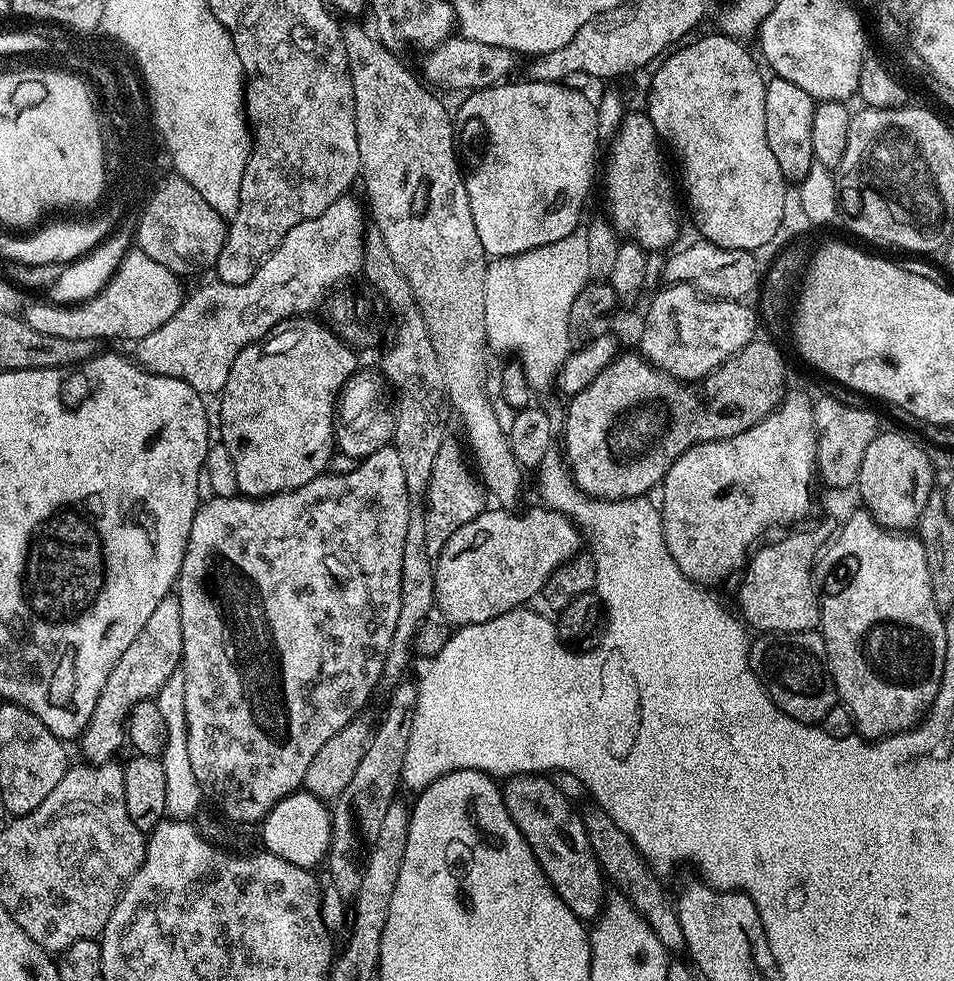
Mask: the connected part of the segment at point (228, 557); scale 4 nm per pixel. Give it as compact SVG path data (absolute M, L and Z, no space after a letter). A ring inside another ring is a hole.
M385 446L378 449L374 454L365 456L349 472L340 472L337 476L325 474L315 476L306 486L298 486L289 492L279 492L277 496L266 496L253 498L243 494L232 497L220 497L213 495L201 503L200 509L194 514L194 522L190 526L190 538L186 546L186 554L182 558L182 570L178 581L178 599L182 610L182 671L184 674L184 685L186 686L186 726L188 727L188 753L190 754L190 766L194 766L194 778L198 782L201 793L208 796L229 816L240 824L252 824L263 821L279 800L286 798L292 792L297 791L303 785L306 778L306 770L310 770L310 762L314 762L314 754L338 734L338 730L345 728L352 720L361 715L360 712L368 704L376 684L381 683L384 675L384 663L386 654L390 650L390 642L394 638L394 630L398 622L398 610L402 606L402 550L406 546L406 530L408 529L408 514L410 501L406 490L406 474L402 471L402 462L398 458L398 450L395 446Z

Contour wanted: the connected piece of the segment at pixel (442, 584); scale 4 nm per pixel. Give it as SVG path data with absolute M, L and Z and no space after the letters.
M537 506L519 516L516 510L493 509L454 530L434 560L435 607L445 621L456 626L481 624L527 605L543 593L554 570L582 552L581 529L564 512Z

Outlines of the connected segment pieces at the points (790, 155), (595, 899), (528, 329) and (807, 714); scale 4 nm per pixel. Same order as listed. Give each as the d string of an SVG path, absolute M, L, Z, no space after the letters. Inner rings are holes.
M772 78L764 85L766 90L766 142L778 161L778 170L782 170L785 181L799 182L813 166L812 147L810 146L810 126L814 126L814 110L817 101L813 100L802 86Z
M512 774L507 777L508 785L502 791L506 810L526 838L530 850L538 858L546 878L554 890L570 906L570 910L579 920L592 922L599 917L605 903L605 877L601 864L596 860L586 838L586 826L580 820L580 812L573 801L566 799L551 782L540 774Z
M571 232L550 246L493 259L486 270L486 334L493 353L513 352L534 390L552 388L570 351L568 323L574 298L590 283L584 232Z
M819 631L778 632L767 637L761 650L764 659L762 679L768 695L790 718L809 726L823 721L824 715L838 702L836 682L828 666L828 651Z

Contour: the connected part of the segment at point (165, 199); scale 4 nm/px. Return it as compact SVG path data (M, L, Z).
M175 174L169 176L169 180L155 185L158 197L146 204L136 225L134 240L154 262L162 262L162 266L177 276L187 278L207 268L209 271L215 265L218 254L222 254L228 224L190 182Z

